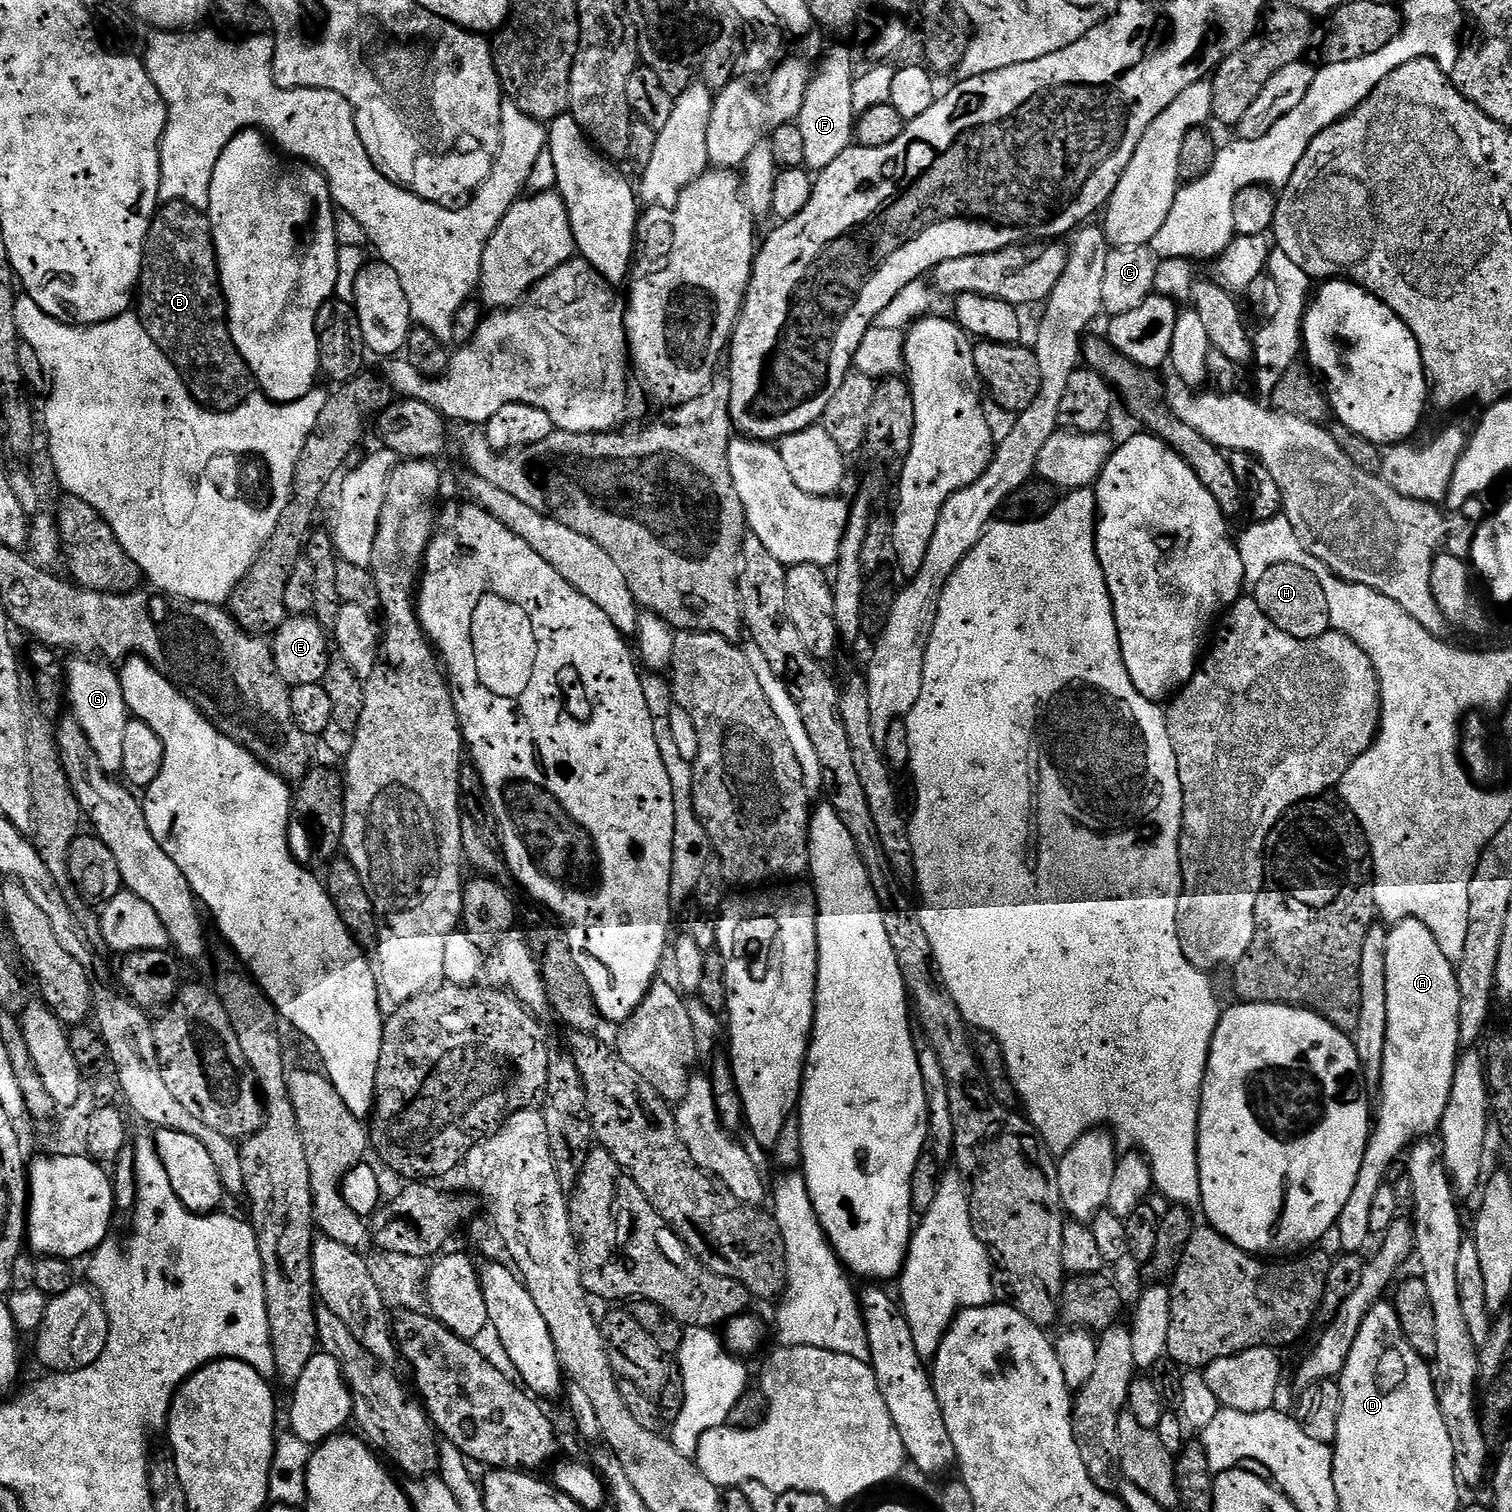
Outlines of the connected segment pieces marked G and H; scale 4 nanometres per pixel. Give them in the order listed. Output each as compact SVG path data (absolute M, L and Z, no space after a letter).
M96 658L72 659L76 660L66 664L66 700L71 713L76 717L78 726L82 726L90 742L90 750L94 750L102 770L109 774L123 773L122 742L126 739L130 713L117 669Z
M1297 564L1270 566L1266 574L1262 574L1262 582L1254 586L1254 595L1258 606L1262 606L1266 618L1270 618L1270 622L1274 622L1278 630L1294 638L1299 640L1318 638L1332 628L1330 606L1326 606L1326 590L1322 590L1318 578L1314 578L1314 574L1310 574L1310 570L1302 566Z

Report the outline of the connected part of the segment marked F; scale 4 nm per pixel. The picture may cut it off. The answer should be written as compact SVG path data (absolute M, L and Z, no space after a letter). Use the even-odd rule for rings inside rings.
M832 48L824 60L824 73L817 75L808 86L804 95L804 105L798 117L802 138L806 141L805 165L809 169L819 170L830 166L842 150L853 147L854 121L857 114L854 110L852 83L852 56L844 48Z

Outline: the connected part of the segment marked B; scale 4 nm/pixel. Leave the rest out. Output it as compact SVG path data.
M174 200L165 203L157 211L148 231L148 240L144 243L144 268L140 272L140 283L138 285L138 308L139 304L138 315L140 321L146 326L150 338L154 338L154 342L166 354L166 358L170 358L170 362L176 367L182 379L184 379L184 384L188 388L189 394L199 404L218 412L233 412L236 407L246 403L249 396L253 395L254 381L252 371L250 366L246 366L242 354L238 354L238 346L234 346L234 338L228 329L228 304L224 301L224 288L220 285L220 263L216 257L216 243L212 237L212 223L208 221L207 215L201 209L189 204L183 204L180 200Z

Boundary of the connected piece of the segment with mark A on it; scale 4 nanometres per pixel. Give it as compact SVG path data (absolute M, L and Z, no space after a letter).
M1411 918L1400 921L1388 933L1386 942L1386 1054L1382 1058L1382 1078L1378 1095L1380 1108L1375 1111L1374 1127L1368 1137L1368 1145L1362 1158L1362 1166L1358 1170L1358 1182L1354 1182L1354 1190L1350 1190L1350 1198L1346 1206L1342 1206L1342 1214L1336 1219L1335 1235L1340 1235L1340 1244L1345 1253L1360 1254L1365 1250L1368 1239L1373 1239L1370 1230L1370 1210L1378 1190L1389 1179L1388 1171L1396 1159L1403 1157L1418 1140L1431 1137L1439 1129L1446 1106L1450 1102L1450 1094L1454 1086L1456 1061L1462 1055L1460 1042L1460 1015L1458 1014L1458 982L1456 969L1442 954L1442 946L1422 926L1422 922Z

